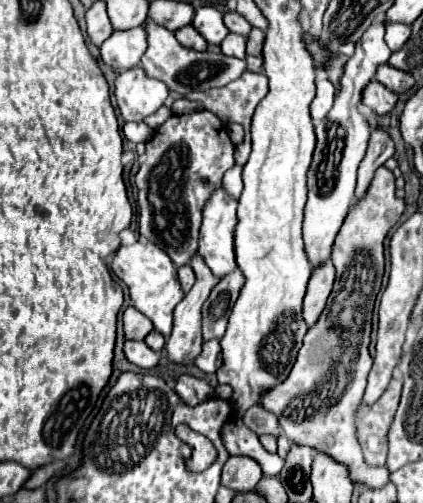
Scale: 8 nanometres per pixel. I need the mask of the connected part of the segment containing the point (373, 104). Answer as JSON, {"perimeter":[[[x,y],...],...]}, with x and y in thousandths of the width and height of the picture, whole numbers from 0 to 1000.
{"perimeter":[[[884,161],[884,165],[875,165],[875,173],[865,173],[865,185],[856,185],[856,205],[870,209],[889,229],[913,229],[941,205],[941,189],[913,181],[913,173],[903,173],[903,165]]]}

